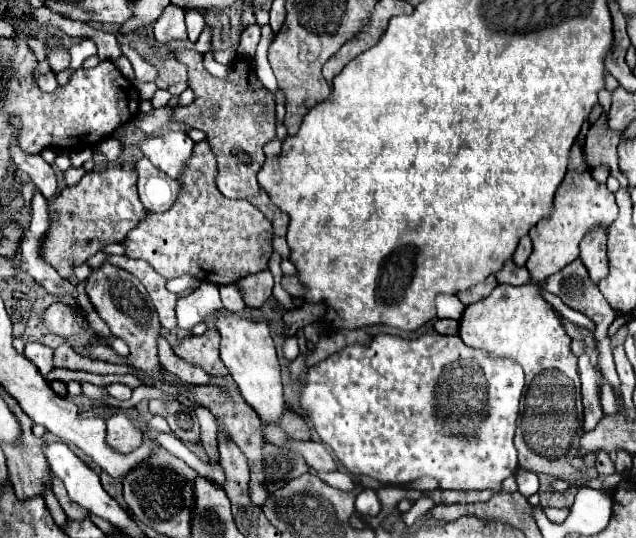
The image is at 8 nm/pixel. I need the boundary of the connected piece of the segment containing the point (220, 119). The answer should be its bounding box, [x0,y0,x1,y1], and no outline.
[135,48,289,236]

